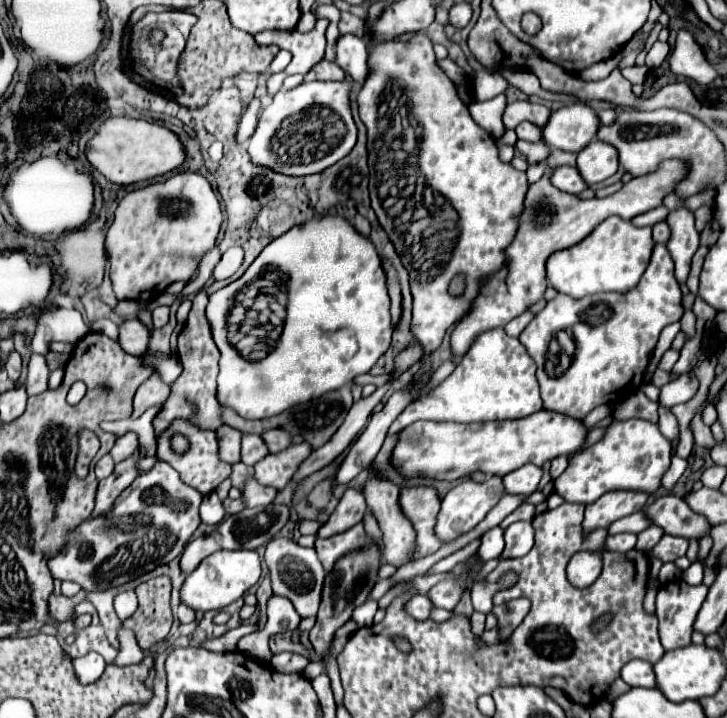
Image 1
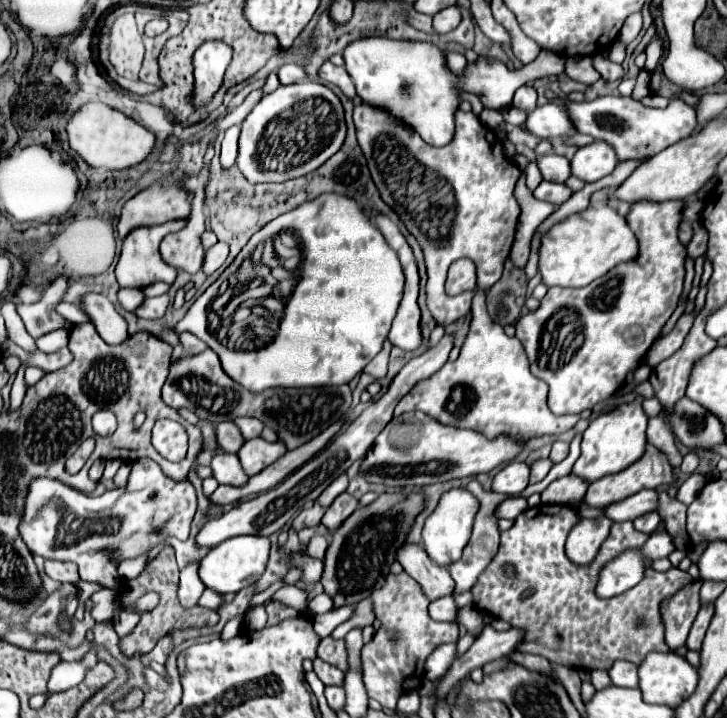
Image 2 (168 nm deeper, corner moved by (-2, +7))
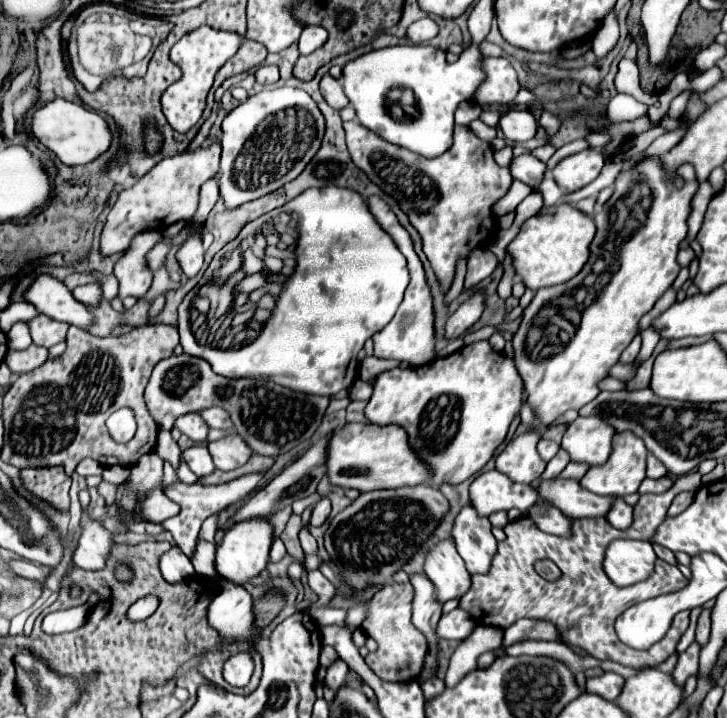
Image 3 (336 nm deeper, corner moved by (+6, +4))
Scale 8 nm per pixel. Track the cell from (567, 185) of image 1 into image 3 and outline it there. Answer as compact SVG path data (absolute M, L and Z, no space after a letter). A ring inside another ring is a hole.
M520 154L512 160L510 172L516 180L528 184L528 186L538 186L544 180L546 174L546 164L532 154Z

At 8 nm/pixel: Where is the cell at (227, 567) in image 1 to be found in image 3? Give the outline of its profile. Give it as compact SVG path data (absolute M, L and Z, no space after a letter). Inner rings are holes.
M246 520L234 524L232 528L226 530L222 542L216 546L216 560L214 560L216 574L224 582L244 586L266 568L270 544L272 544L272 526L268 520Z

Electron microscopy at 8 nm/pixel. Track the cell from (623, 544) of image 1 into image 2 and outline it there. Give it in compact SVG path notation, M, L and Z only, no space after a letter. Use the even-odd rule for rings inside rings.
M580 517L578 523L570 529L568 541L566 541L566 553L576 561L576 565L588 565L592 557L596 557L600 545L604 543L604 537L608 537L612 521L606 517L586 519Z

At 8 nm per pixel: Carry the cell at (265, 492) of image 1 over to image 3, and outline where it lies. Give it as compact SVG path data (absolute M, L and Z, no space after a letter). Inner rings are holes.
M198 444L198 446L192 446L188 450L184 450L184 460L188 464L188 468L198 476L198 478L204 478L204 476L210 476L216 468L212 464L212 456L206 448L206 444Z

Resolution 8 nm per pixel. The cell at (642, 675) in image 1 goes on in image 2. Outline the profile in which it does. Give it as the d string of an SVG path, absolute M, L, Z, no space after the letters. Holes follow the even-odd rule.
M616 661L608 675L616 687L638 687L638 667L630 661Z

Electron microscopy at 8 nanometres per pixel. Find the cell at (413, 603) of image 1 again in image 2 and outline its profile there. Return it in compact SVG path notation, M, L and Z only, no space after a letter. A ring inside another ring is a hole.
M444 597L440 601L432 601L430 603L430 617L434 621L456 623L458 621L458 607L454 605L454 599L452 597Z

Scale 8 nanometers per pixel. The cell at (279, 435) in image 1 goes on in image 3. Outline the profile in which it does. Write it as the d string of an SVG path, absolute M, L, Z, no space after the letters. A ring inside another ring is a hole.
M208 408L208 410L202 410L200 416L204 418L204 422L210 428L218 428L218 430L230 430L232 428L232 420L230 420L228 412L224 412L224 408Z

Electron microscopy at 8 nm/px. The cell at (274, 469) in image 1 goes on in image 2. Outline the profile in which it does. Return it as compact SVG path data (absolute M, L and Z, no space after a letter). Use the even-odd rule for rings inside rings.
M254 437L254 439L246 439L236 455L240 459L244 473L256 475L256 473L260 473L260 469L268 467L272 461L276 461L284 453L286 453L286 449L284 449L282 441L270 443L270 441L264 441L260 437Z

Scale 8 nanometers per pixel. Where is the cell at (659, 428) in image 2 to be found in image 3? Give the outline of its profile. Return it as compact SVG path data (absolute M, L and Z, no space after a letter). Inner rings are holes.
M648 454L648 470L646 470L646 476L648 478L662 478L666 474L668 474L668 470L664 468L664 464L660 464L660 460L656 460L656 456Z

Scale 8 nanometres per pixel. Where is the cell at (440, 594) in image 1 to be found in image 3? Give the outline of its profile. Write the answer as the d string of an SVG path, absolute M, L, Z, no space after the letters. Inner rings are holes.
M466 504L456 520L454 520L454 528L452 528L452 536L454 536L454 542L456 542L456 550L458 554L464 558L464 564L468 568L470 574L484 574L490 570L490 562L492 562L492 556L496 554L496 538L492 536L492 524L486 516L480 516L476 512L476 508L472 508L472 504Z

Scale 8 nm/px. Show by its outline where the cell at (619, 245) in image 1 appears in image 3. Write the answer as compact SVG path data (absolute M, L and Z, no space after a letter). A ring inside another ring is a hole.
M556 204L550 208L542 208L540 214L528 218L520 234L510 242L508 252L514 256L516 274L522 278L526 288L538 290L556 284L564 284L584 268L590 256L592 236L596 236L594 218L580 212L570 204Z

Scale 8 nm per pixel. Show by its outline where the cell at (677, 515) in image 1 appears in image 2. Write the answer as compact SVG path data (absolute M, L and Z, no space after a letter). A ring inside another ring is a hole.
M642 489L640 493L634 493L622 501L616 501L614 505L602 507L604 517L612 519L612 521L632 521L636 517L640 517L642 513L648 513L652 509L656 509L656 491L650 489Z

